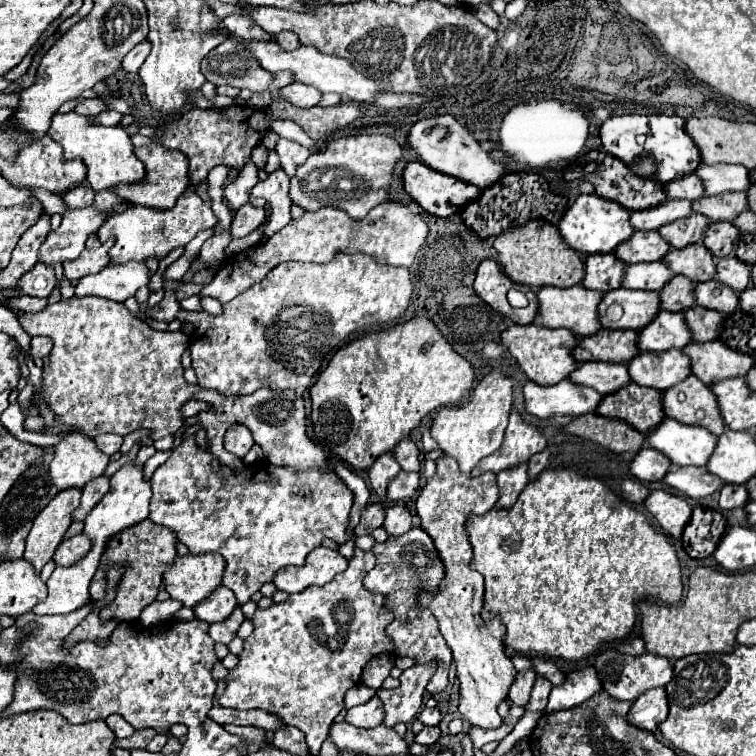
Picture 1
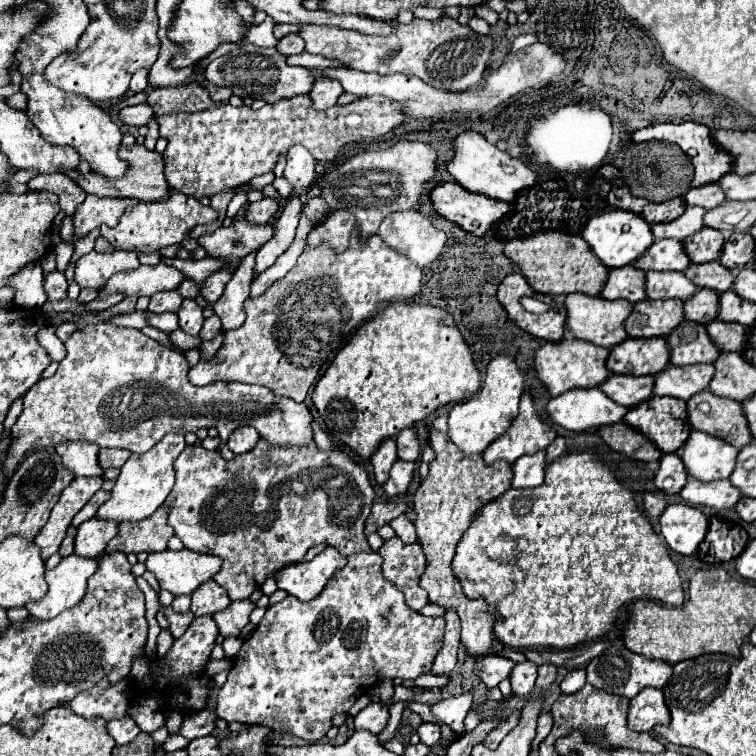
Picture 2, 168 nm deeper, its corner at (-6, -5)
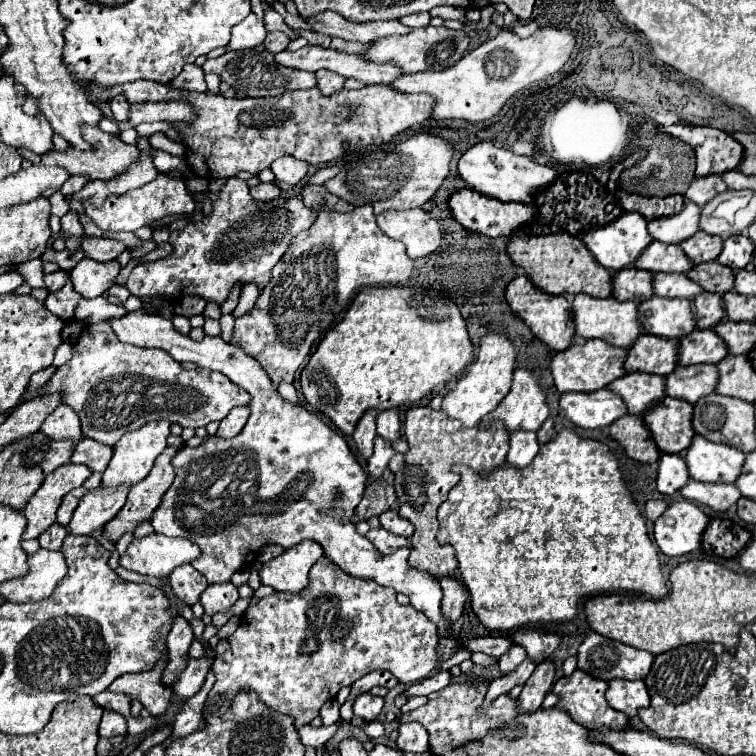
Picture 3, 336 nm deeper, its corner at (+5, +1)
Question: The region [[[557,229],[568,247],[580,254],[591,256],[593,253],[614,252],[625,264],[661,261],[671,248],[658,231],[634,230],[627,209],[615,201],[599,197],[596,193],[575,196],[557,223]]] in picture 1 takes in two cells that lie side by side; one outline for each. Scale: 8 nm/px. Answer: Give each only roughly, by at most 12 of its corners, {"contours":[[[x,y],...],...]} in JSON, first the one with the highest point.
{"contours":[[[575,196],[557,223],[584,256],[612,253],[635,232],[629,211]],[[635,230],[614,254],[625,264],[661,261],[670,248],[658,231]]]}

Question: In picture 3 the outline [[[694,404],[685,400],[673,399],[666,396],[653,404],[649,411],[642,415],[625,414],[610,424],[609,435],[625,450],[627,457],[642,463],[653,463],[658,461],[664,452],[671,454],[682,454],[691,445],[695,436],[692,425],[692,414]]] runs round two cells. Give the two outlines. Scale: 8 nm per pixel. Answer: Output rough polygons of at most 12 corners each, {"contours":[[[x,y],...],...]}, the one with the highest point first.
{"contours":[[[666,396],[642,414],[661,453],[695,436],[694,404]],[[627,413],[608,427],[627,457],[642,463],[662,453],[642,415]]]}

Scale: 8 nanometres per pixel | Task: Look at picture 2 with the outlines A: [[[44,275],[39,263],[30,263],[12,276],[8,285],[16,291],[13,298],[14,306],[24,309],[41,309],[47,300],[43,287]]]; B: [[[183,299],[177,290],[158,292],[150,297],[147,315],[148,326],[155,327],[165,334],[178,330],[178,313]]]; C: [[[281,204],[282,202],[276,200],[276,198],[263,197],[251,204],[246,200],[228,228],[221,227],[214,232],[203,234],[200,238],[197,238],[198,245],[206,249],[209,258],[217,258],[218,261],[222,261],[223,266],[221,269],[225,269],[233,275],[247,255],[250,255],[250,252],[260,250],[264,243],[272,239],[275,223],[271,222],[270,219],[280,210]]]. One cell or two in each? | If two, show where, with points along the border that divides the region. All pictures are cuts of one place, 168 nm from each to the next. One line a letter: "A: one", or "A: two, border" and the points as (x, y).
A: one
B: two, border (149, 312), (174, 311), (176, 313)
C: two, border (250, 204), (246, 210), (246, 218), (249, 221), (253, 224), (269, 221)

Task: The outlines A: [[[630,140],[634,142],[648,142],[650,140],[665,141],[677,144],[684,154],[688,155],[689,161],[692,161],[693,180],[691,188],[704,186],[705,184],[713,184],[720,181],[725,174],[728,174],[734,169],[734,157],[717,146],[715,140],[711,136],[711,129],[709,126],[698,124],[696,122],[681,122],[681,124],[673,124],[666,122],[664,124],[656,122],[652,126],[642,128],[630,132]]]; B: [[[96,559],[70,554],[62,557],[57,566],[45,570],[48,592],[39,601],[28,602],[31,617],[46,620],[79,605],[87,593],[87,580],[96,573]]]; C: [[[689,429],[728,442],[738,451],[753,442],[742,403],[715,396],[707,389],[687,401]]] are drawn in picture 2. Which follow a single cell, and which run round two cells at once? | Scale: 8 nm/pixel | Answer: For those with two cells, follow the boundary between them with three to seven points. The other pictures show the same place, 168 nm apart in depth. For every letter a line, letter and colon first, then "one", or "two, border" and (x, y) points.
A: one
B: one
C: one

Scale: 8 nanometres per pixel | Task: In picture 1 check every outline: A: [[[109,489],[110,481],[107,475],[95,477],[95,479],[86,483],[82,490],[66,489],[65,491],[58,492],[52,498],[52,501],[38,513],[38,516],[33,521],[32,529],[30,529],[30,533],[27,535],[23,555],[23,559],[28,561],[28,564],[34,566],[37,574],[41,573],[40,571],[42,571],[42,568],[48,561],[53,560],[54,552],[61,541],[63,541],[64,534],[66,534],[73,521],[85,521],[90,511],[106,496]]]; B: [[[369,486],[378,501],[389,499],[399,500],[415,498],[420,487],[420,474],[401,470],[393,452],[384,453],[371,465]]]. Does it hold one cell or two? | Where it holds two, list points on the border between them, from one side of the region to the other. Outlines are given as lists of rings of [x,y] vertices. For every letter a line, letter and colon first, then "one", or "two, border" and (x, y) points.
A: two, border (81, 490), (80, 502), (72, 513), (73, 520)
B: two, border (400, 469), (387, 484), (387, 498)

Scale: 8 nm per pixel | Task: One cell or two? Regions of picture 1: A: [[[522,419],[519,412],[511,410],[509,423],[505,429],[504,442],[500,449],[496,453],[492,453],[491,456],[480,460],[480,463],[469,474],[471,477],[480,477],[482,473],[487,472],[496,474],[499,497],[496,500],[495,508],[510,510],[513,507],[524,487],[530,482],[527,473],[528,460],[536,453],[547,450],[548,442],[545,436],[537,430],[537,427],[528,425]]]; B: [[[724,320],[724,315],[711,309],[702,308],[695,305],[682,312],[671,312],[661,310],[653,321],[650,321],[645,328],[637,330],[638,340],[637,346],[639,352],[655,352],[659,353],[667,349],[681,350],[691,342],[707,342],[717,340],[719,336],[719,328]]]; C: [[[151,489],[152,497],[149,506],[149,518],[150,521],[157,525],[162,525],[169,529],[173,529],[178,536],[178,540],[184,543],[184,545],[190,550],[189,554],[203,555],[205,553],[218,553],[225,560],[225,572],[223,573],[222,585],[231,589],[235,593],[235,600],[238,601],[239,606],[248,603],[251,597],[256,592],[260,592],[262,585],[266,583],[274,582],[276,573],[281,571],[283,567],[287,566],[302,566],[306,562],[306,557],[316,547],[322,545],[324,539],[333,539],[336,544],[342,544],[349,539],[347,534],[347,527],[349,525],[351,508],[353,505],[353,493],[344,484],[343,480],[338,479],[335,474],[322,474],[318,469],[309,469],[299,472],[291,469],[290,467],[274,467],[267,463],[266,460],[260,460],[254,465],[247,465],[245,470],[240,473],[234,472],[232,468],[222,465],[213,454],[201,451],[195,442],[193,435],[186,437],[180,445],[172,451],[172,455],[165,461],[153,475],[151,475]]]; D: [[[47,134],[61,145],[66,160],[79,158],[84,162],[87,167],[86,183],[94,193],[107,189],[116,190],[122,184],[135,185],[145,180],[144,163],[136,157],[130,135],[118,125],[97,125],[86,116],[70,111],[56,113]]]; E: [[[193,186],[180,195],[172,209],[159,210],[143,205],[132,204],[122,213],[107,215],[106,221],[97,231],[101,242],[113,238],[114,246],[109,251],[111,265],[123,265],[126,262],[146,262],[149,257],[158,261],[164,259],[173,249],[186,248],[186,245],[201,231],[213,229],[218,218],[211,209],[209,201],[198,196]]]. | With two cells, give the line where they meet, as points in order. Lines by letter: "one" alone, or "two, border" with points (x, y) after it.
A: two, border (526, 464), (522, 463), (496, 474)
B: two, border (682, 312), (687, 327), (692, 341)
C: one
D: one
E: one

